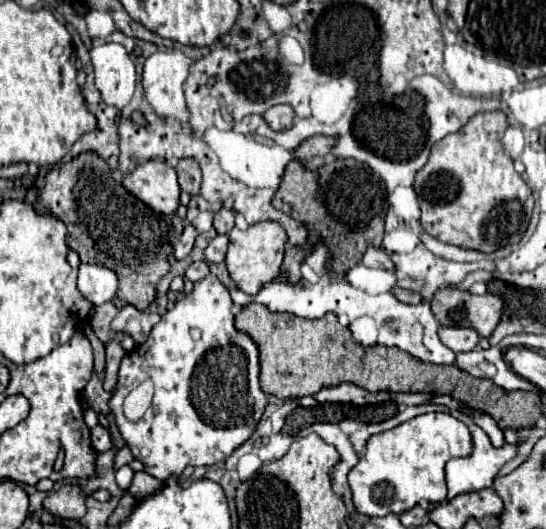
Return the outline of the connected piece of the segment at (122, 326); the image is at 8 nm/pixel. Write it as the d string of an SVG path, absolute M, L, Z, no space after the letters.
M126 305L126 307L122 307L120 313L114 317L112 329L118 331L118 333L122 331L122 333L126 333L126 335L132 335L132 339L134 339L138 345L142 345L142 343L148 339L152 327L154 327L158 321L160 321L160 315L158 315L158 313L144 313L144 311L138 311L138 309L132 307L132 305Z

